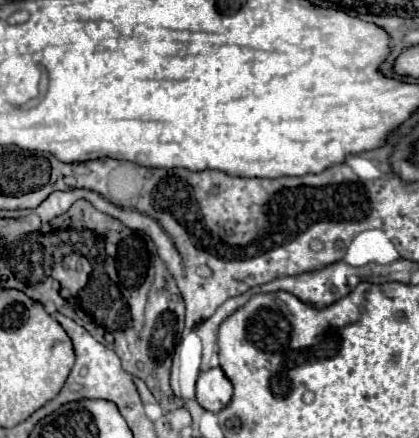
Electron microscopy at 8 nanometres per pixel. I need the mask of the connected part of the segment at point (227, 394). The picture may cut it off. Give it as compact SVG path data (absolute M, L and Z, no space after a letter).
M210 368L198 376L196 402L208 412L224 410L232 400L232 384L220 368Z

